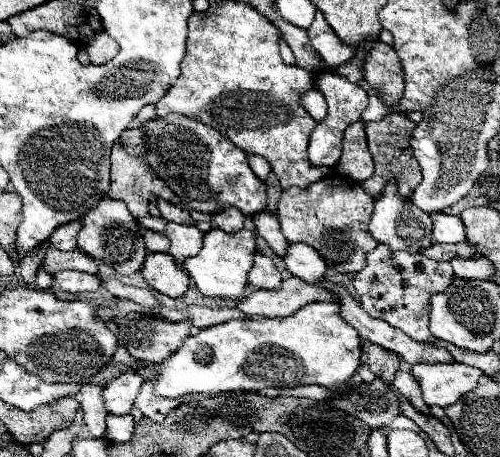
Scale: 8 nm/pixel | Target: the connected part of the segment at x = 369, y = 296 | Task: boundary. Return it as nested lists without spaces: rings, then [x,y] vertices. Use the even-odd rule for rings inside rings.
[[[377,245],[367,253],[367,267],[353,275],[353,287],[359,295],[361,307],[375,319],[387,321],[391,327],[405,331],[413,341],[427,343],[429,333],[429,299],[445,291],[453,279],[453,269],[449,263],[437,263],[427,259],[423,253],[391,255],[387,247]]]

